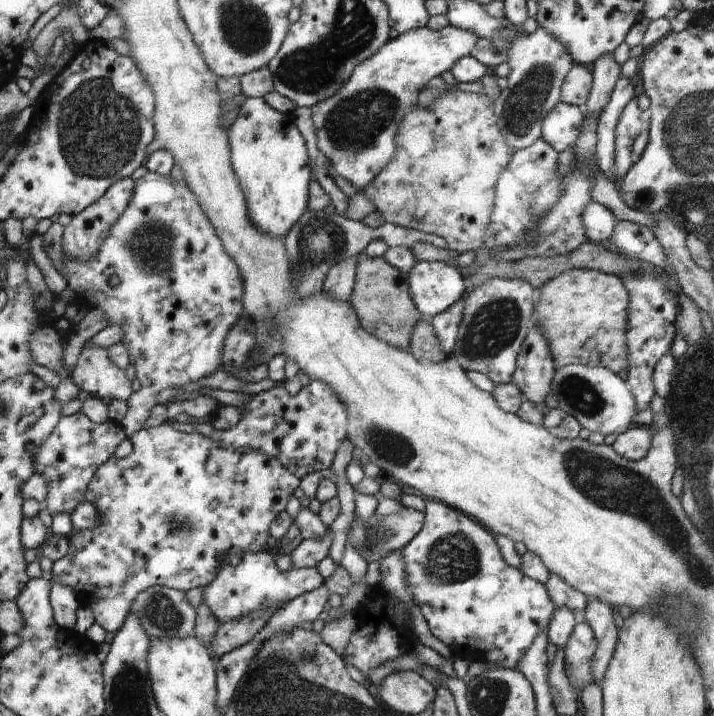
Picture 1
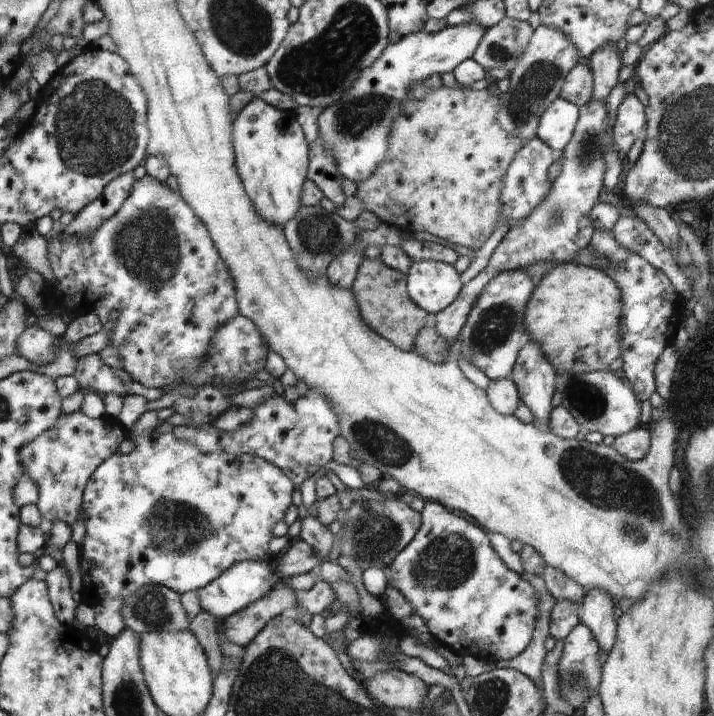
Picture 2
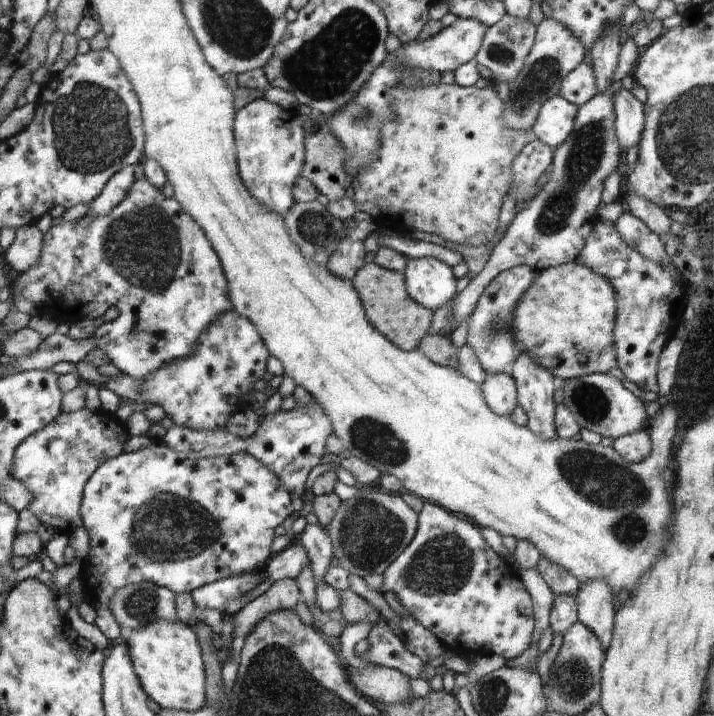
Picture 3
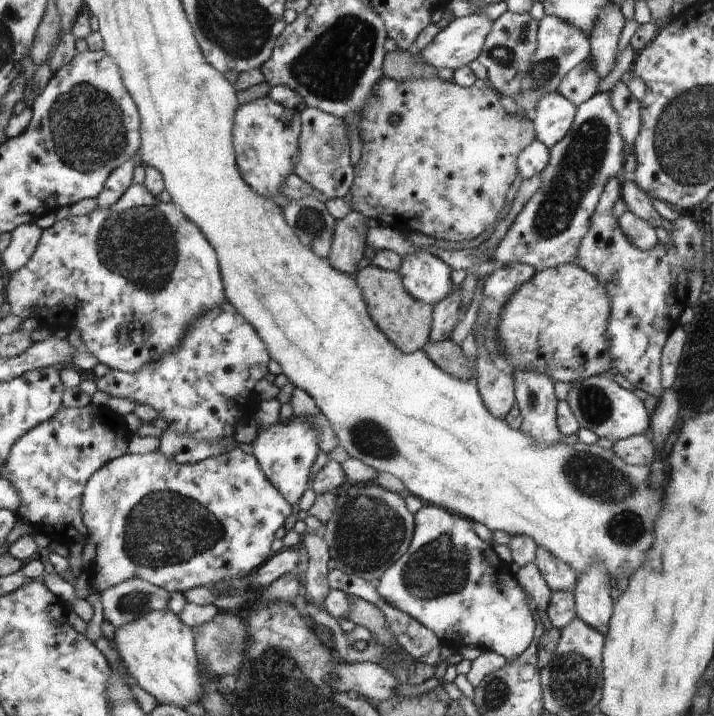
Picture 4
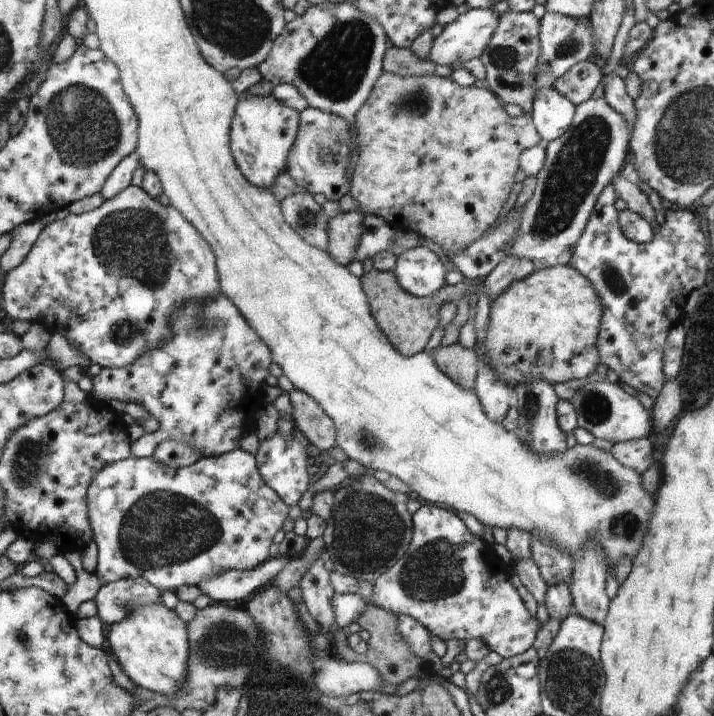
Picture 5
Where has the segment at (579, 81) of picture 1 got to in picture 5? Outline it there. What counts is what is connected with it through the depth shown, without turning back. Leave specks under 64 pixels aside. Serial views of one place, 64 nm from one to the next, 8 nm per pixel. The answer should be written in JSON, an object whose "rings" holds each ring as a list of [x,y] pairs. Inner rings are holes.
{"rings":[[[594,59],[580,62],[559,79],[554,89],[571,100],[575,106],[588,101],[602,80],[603,73]]]}

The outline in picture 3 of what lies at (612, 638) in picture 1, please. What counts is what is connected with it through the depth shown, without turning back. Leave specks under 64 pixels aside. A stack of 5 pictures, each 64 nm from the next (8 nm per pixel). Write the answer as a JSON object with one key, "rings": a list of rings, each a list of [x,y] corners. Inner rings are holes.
{"rings":[[[602,578],[584,581],[574,597],[578,603],[579,621],[589,627],[609,647],[614,624],[614,602],[609,584]]]}

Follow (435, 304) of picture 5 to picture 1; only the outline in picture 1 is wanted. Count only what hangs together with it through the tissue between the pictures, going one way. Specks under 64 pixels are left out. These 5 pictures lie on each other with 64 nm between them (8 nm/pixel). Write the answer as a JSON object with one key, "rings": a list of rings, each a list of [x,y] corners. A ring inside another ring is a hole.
{"rings":[[[365,252],[359,253],[350,298],[363,329],[403,351],[410,346],[411,334],[414,333],[418,320],[422,318],[422,312],[411,297],[409,278],[408,272],[393,267],[384,257],[371,258]]]}

